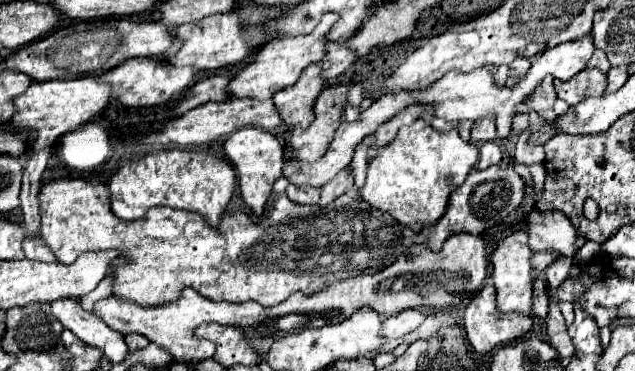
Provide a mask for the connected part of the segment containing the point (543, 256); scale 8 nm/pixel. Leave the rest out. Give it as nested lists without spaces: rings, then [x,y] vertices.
[[[535,252],[533,256],[531,256],[531,260],[533,260],[533,278],[537,278],[537,274],[543,270],[543,268],[547,268],[553,260],[557,260],[561,254],[557,254],[557,252]]]

